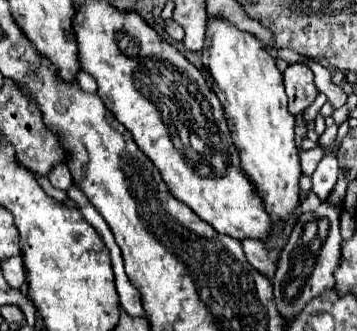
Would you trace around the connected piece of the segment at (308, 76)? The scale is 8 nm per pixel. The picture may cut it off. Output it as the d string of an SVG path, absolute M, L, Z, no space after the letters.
M290 64L284 72L284 88L288 94L288 108L296 116L304 112L316 98L318 90L314 86L314 74L306 64Z

